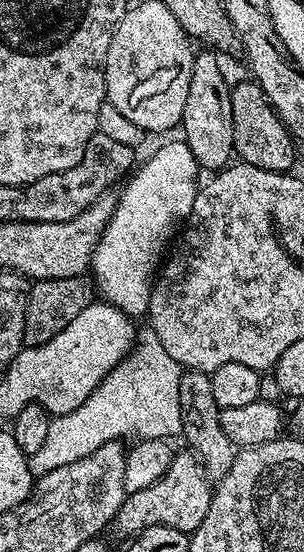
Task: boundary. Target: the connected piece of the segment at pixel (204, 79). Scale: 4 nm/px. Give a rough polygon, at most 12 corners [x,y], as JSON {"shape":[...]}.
{"shape":[[211,50],[192,58],[179,128],[199,168],[234,157],[232,85]]}

